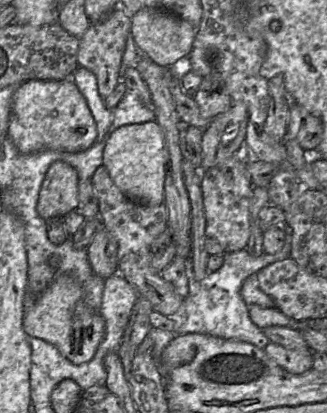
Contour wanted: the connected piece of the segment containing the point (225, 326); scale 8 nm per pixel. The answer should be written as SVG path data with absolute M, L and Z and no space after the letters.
M284 226L285 243L275 254L262 253L258 257L251 256L245 249L224 254L224 263L220 269L209 273L199 283L191 283L191 293L184 299L180 309L172 315L176 323L176 334L202 333L227 340L248 342L260 349L270 343L263 330L250 319L248 305L241 296L243 282L264 267L290 257L292 237Z

